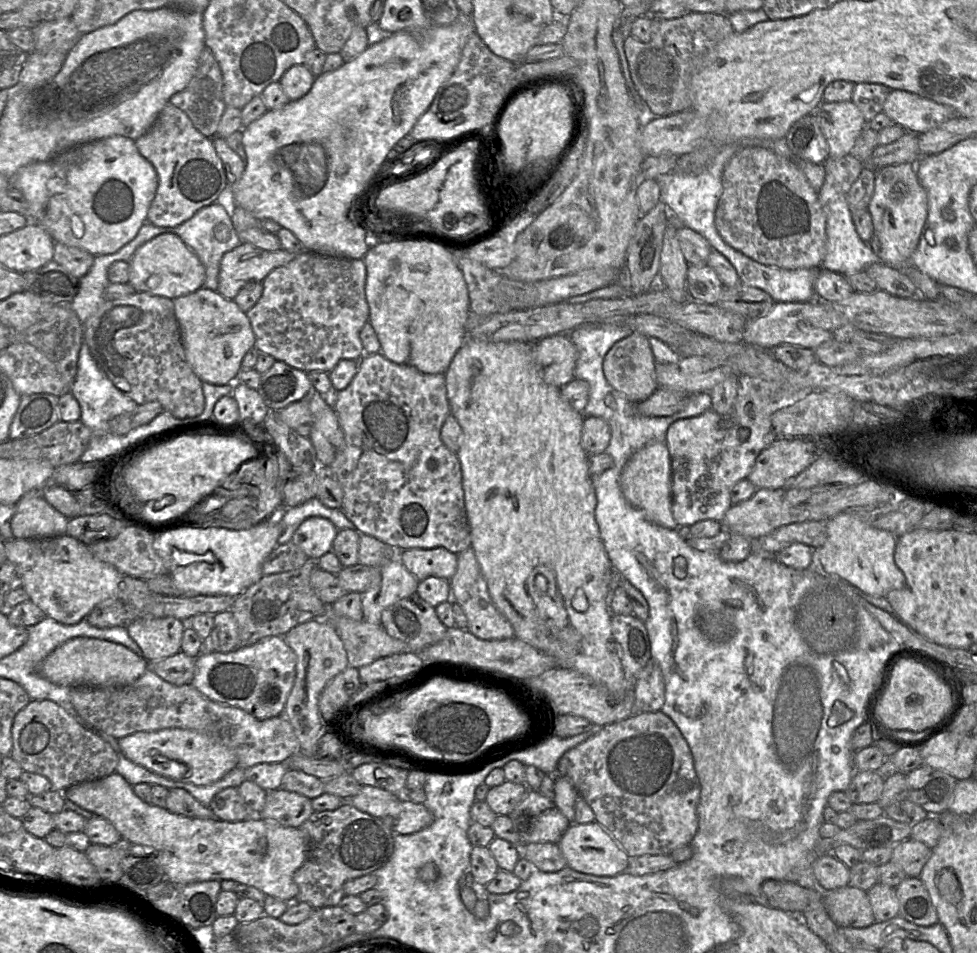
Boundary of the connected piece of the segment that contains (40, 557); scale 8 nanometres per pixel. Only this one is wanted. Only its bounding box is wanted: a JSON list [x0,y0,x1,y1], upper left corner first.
[5,535,125,625]

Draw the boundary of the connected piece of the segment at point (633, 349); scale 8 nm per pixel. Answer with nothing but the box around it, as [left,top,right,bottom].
[603,330,658,403]

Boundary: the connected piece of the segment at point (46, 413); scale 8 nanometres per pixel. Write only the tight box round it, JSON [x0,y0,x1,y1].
[9,393,62,439]

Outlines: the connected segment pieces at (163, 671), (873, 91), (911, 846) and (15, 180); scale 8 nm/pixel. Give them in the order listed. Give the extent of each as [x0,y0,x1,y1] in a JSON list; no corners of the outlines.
[[148,651,196,685],[851,83,891,123],[890,838,932,877],[11,136,158,256]]

